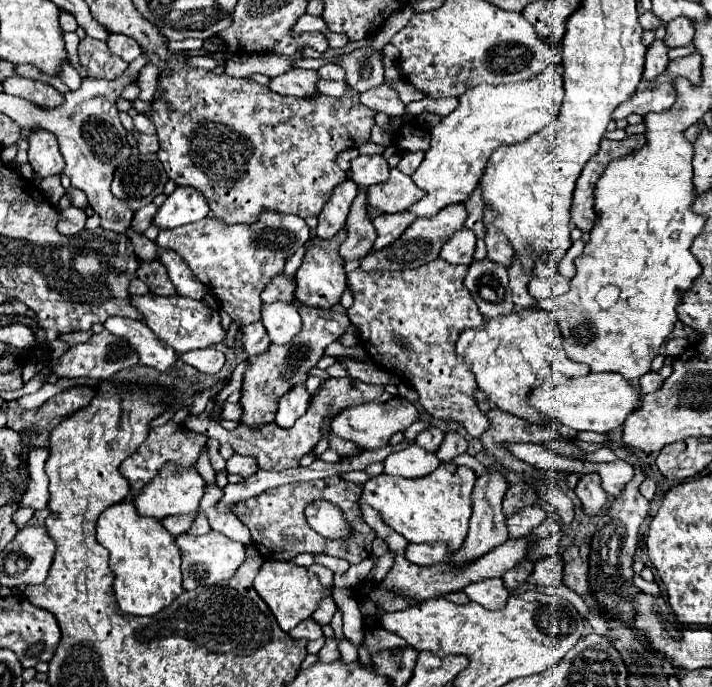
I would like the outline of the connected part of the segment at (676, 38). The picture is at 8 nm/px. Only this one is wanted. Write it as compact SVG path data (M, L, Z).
M677 17L677 19L669 21L669 23L665 23L665 27L667 27L667 35L663 39L665 45L683 47L683 45L689 45L693 41L695 27L687 17Z

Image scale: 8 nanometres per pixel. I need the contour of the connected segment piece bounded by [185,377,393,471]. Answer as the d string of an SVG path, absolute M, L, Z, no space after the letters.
M329 377L319 385L317 393L309 401L309 409L305 411L303 417L295 421L293 427L281 429L275 423L263 425L263 429L249 429L247 425L239 425L234 430L228 431L221 427L220 423L215 423L211 419L201 420L199 416L189 415L185 421L185 427L196 433L203 433L209 439L217 439L219 443L229 443L234 451L241 455L251 455L257 459L261 469L267 471L281 471L281 469L291 469L299 467L299 461L315 449L315 445L321 441L321 427L325 421L331 421L337 413L345 411L347 407L355 405L365 405L365 403L383 403L393 399L381 385L367 385L351 377Z

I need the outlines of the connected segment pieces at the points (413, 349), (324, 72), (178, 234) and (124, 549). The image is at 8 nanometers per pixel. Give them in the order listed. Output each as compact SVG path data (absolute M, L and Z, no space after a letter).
M443 259L429 261L417 269L403 271L361 271L355 269L349 273L349 285L353 289L353 305L347 309L351 323L359 331L361 345L369 353L375 365L397 375L401 381L407 381L419 393L419 403L437 419L455 419L459 421L471 437L481 437L489 429L489 419L479 411L475 401L477 381L467 361L461 361L461 355L455 351L455 341L461 329L481 327L483 315L477 309L473 297L469 297L469 289L465 289L465 265L449 265Z
M327 63L319 69L319 77L323 79L331 79L331 81L345 81L345 71L339 67L339 65L333 65L333 63Z
M265 211L255 225L225 225L223 221L205 217L177 229L161 229L157 245L177 251L193 269L195 277L217 297L221 309L229 313L237 327L243 327L259 321L261 291L275 275L283 273L287 259L309 237L309 227L301 217Z
M131 501L105 509L97 521L97 541L109 551L109 569L113 571L113 593L121 613L155 615L169 607L181 593L181 555L173 535L165 533L159 521L135 513Z

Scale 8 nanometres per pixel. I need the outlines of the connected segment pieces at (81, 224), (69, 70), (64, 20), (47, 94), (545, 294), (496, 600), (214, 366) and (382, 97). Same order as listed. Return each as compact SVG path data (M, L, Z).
M69 207L69 209L61 211L61 219L59 219L57 229L61 235L77 235L79 231L85 229L85 221L87 221L87 215L83 209Z
M65 63L63 67L61 67L61 81L69 87L69 89L77 89L79 85L81 85L81 81L83 81L83 77L79 75L79 71L73 67L73 65L69 65L69 63Z
M64 10L61 11L59 22L64 32L74 32L78 28L75 17Z
M17 75L7 77L3 81L3 89L5 89L5 93L23 97L39 107L57 107L57 105L61 105L61 99L63 99L63 95L49 83L33 81L33 79L25 79L25 77L17 77Z
M557 273L553 277L531 277L527 287L535 299L553 299L569 289L569 281Z
M485 579L485 581L477 581L473 585L467 585L465 591L467 597L479 605L483 605L485 609L501 609L507 603L509 591L505 589L501 579Z
M209 347L209 349L195 349L191 353L181 353L181 359L189 365L193 365L195 369L199 369L201 373L209 373L215 375L221 371L223 363L225 363L225 355L223 351Z
M385 83L379 85L379 87L373 87L373 89L365 91L365 93L359 93L359 101L363 105L367 105L369 109L373 109L373 111L387 113L389 117L405 113L405 105L397 97L397 93Z

